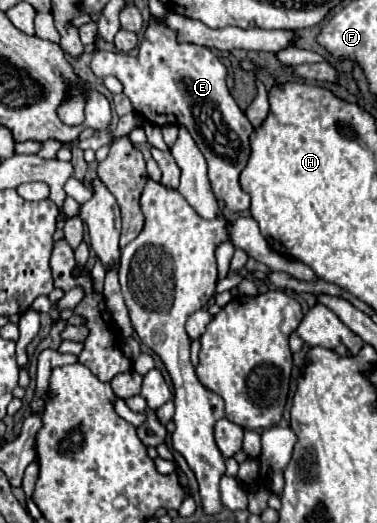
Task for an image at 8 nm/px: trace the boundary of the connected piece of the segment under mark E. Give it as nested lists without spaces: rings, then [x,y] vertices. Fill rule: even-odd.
[[[152,18],[138,56],[96,50],[90,68],[98,78],[116,76],[122,82],[134,112],[144,120],[156,126],[186,124],[208,162],[208,178],[216,200],[226,204],[232,212],[246,212],[250,208],[250,196],[240,188],[238,176],[250,158],[250,134],[254,132],[254,126],[230,96],[226,86],[226,66],[210,48],[178,44],[174,32]]]

